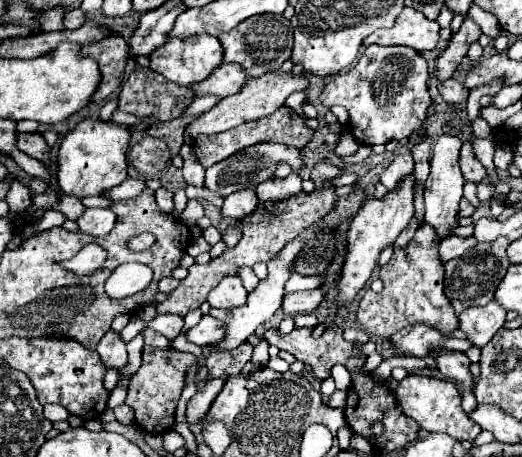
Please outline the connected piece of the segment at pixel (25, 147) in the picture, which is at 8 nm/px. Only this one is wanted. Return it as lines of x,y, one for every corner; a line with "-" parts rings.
34,132
34,134
18,134
16,138
16,148
32,158
38,158
38,160
48,160
48,154
50,154
50,148
48,144
44,142
42,134

